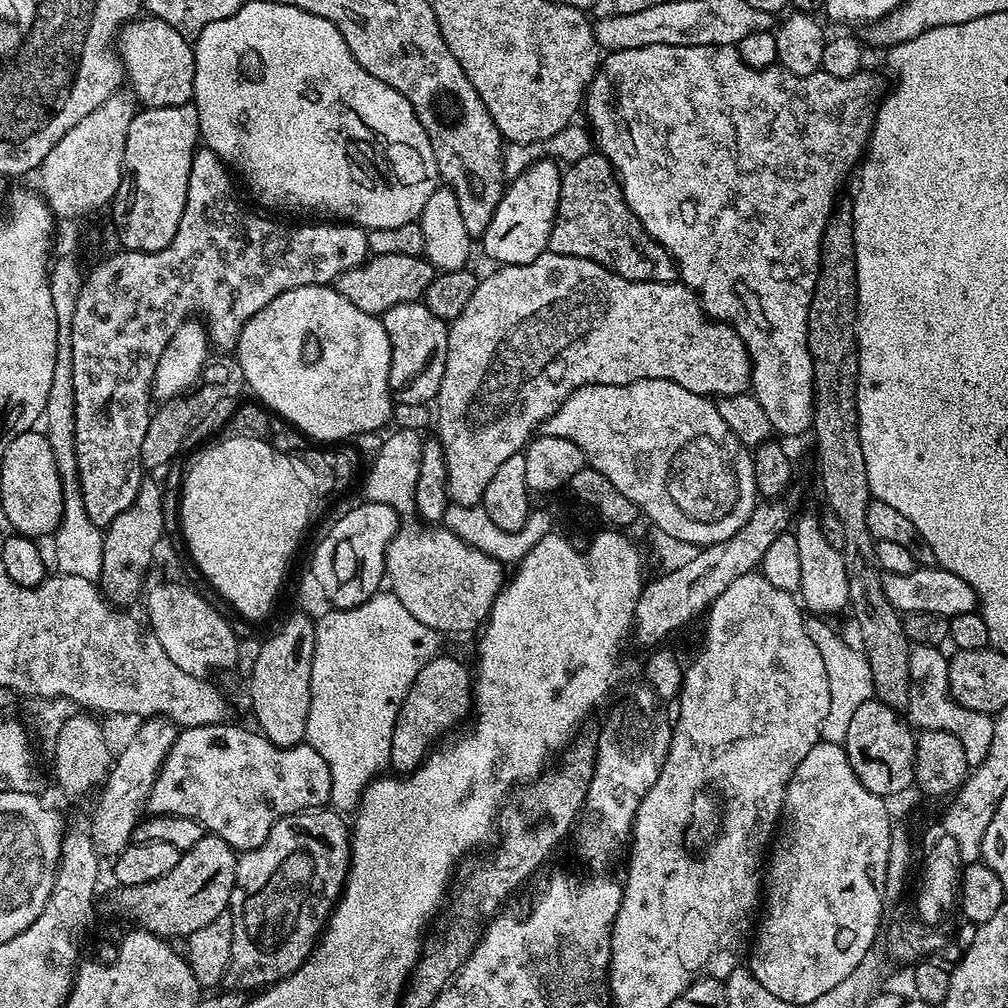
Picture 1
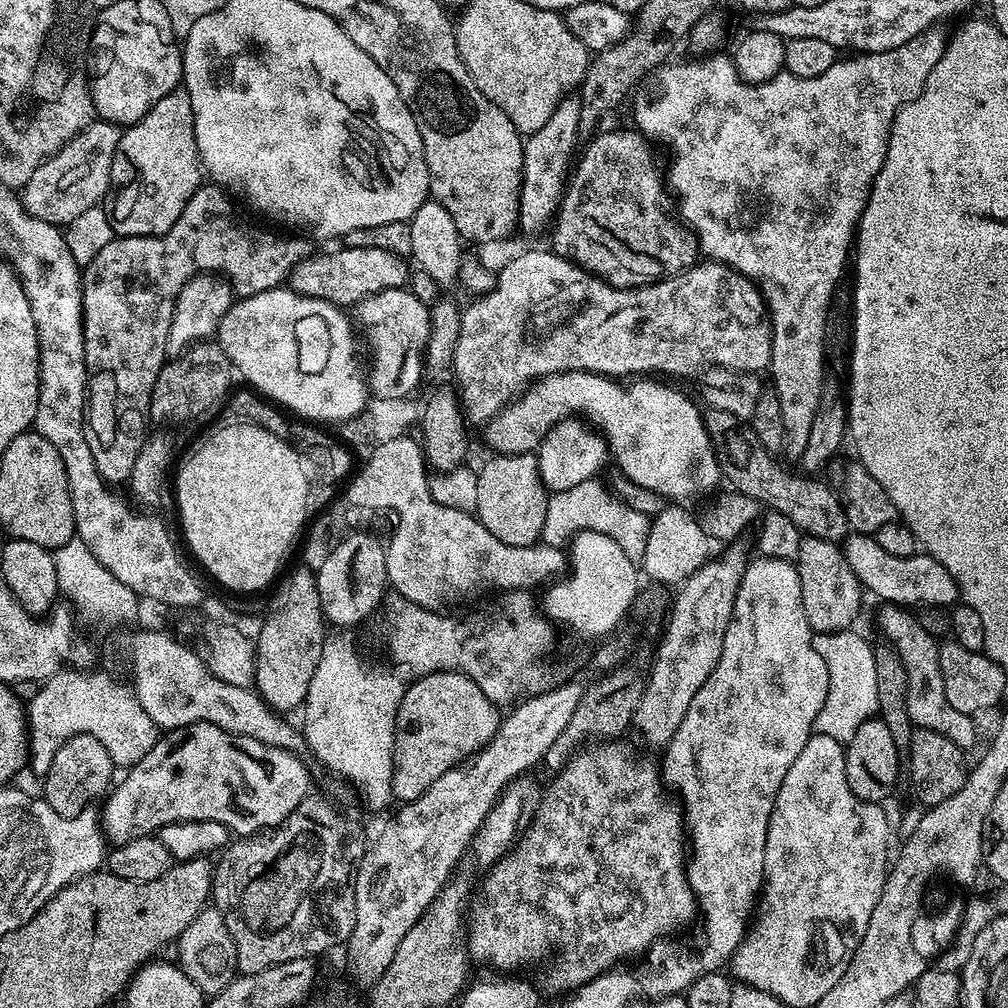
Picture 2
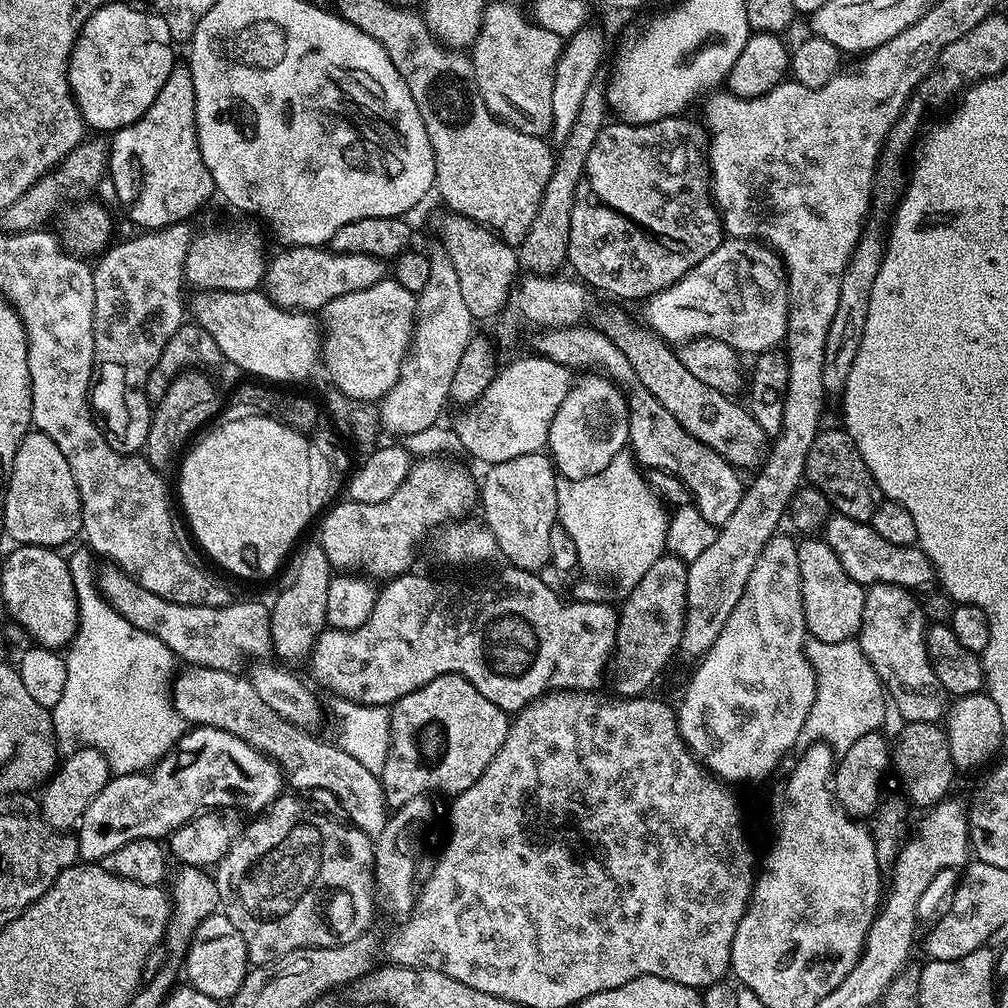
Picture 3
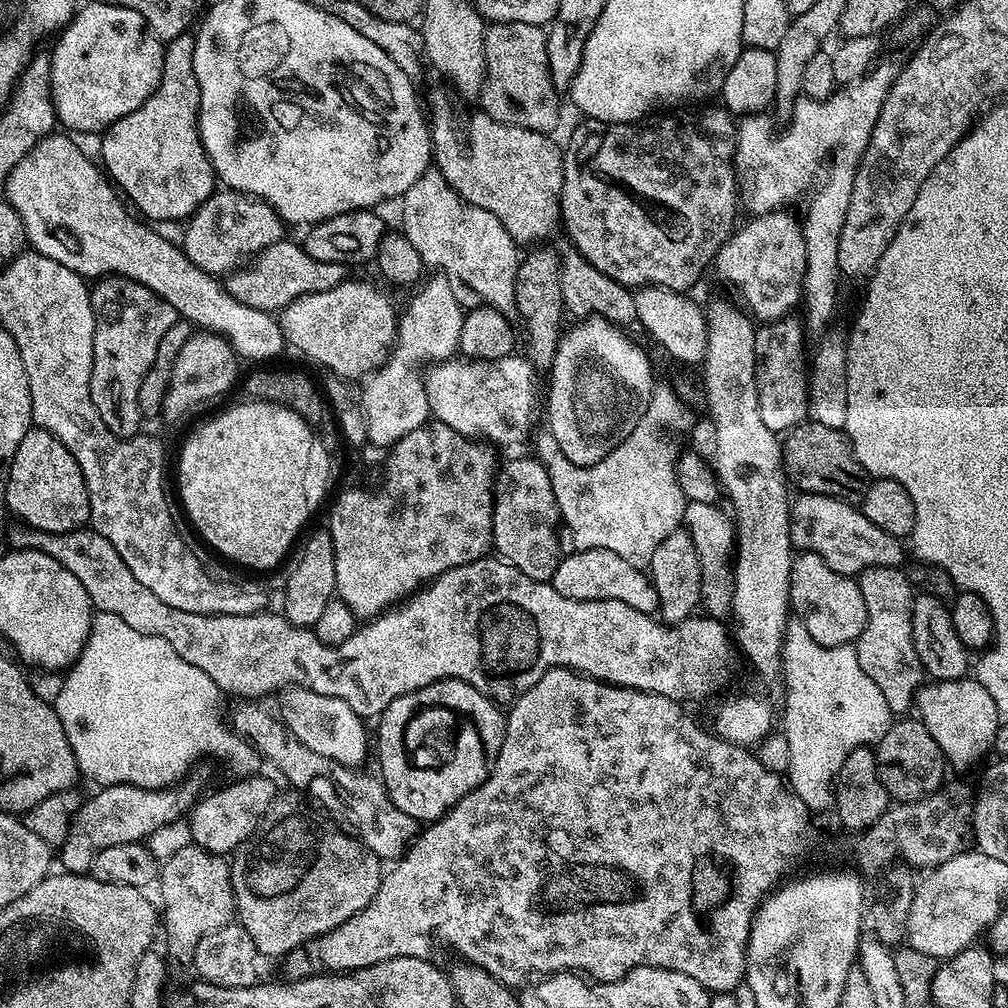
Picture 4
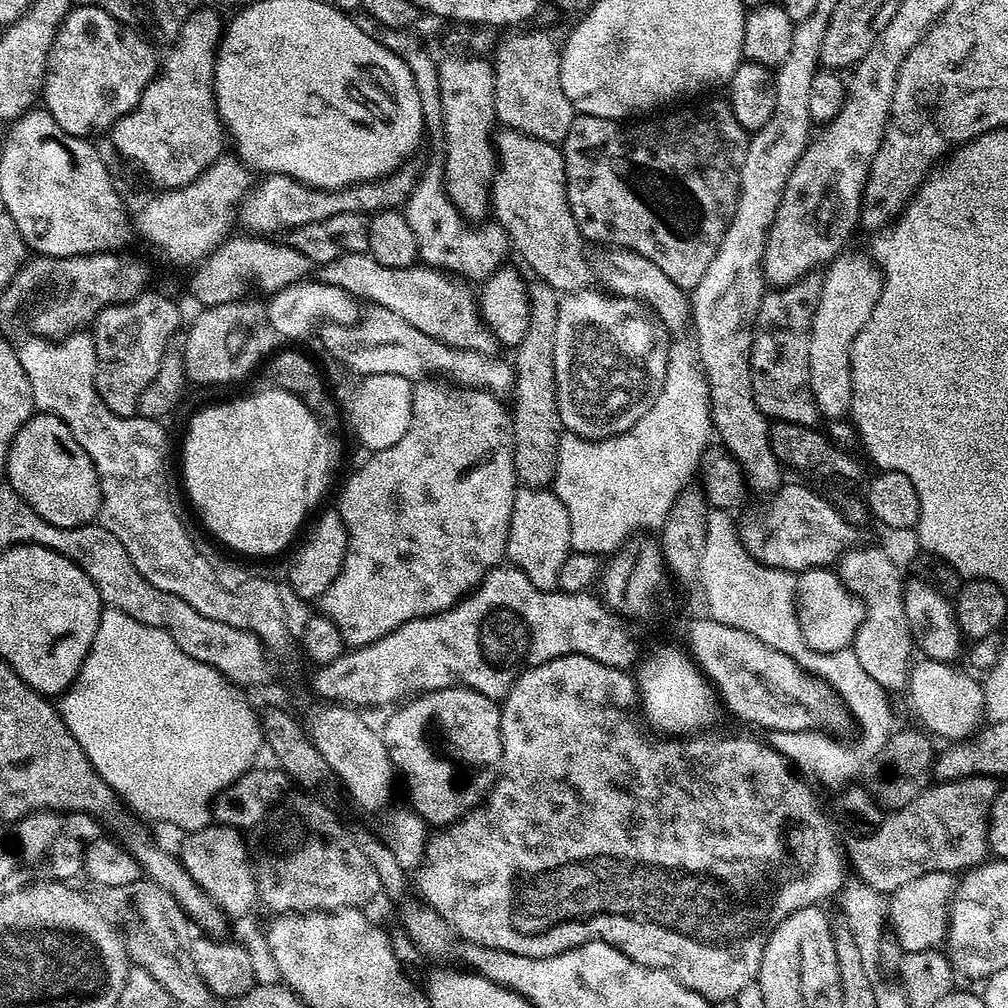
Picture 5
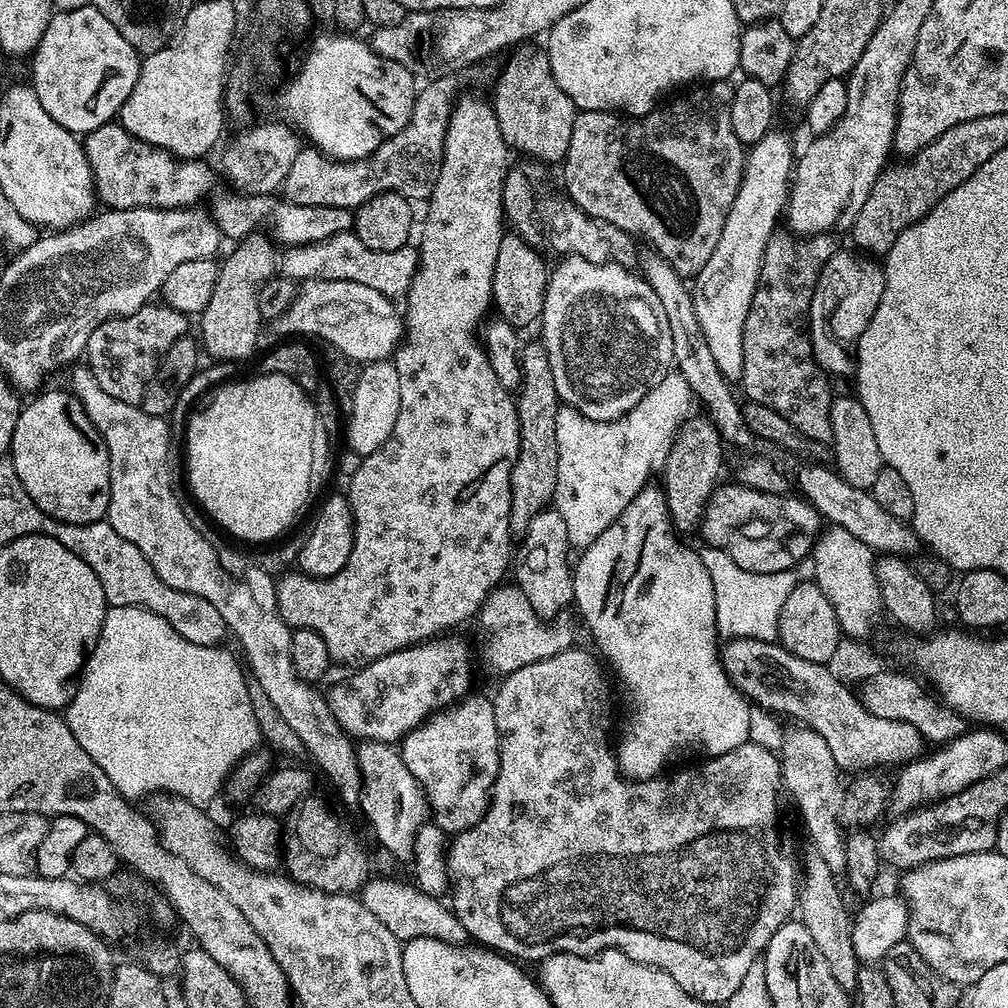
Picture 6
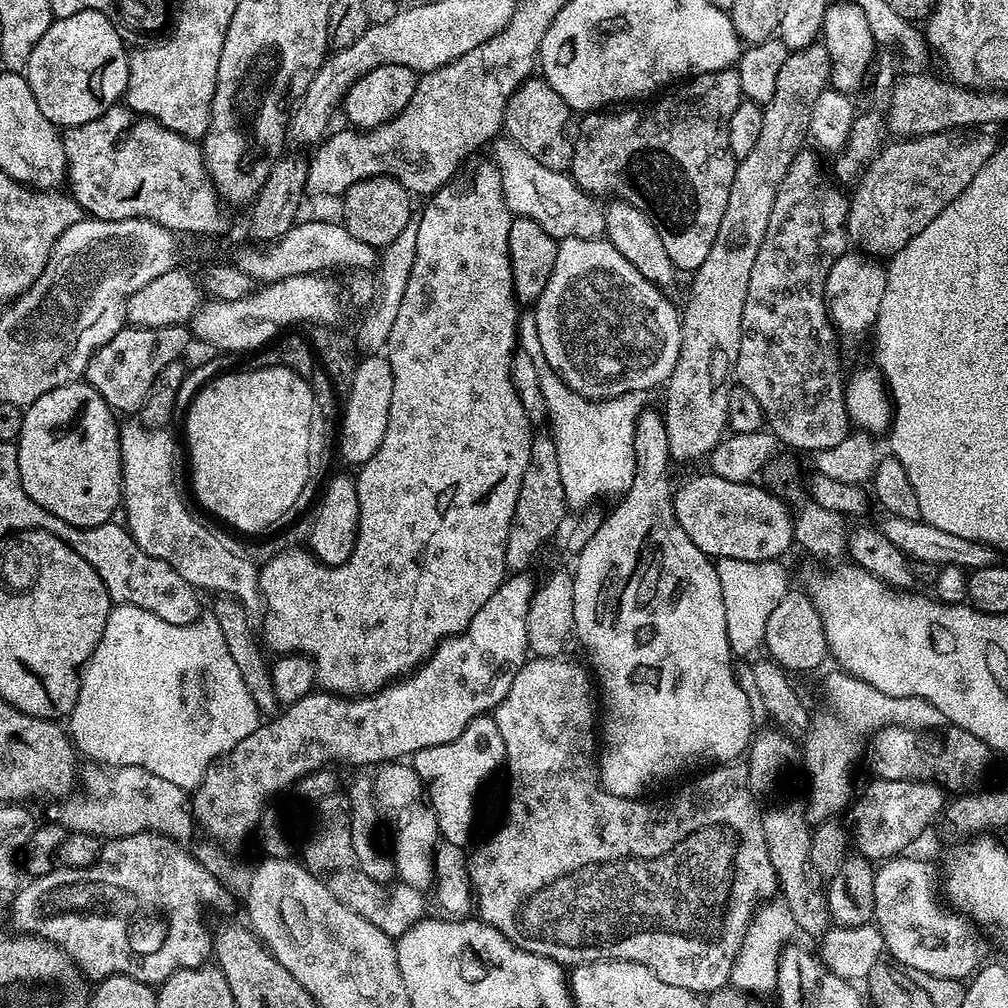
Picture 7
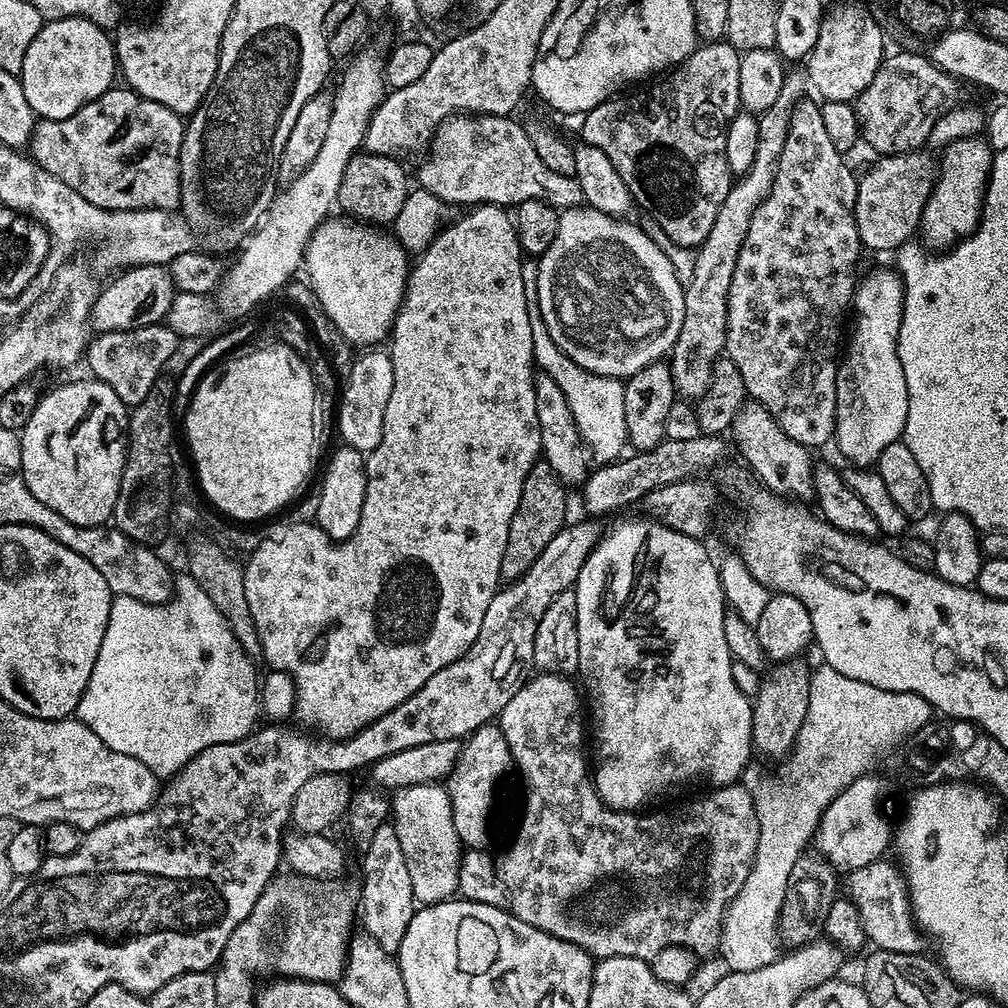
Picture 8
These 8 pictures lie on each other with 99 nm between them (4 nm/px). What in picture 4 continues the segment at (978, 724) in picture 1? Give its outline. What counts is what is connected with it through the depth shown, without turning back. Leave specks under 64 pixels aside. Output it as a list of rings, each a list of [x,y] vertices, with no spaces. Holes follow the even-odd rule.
[[[867,568],[858,577],[862,598],[866,602],[868,621],[862,634],[854,642],[858,666],[870,674],[874,686],[882,690],[886,706],[894,714],[904,714],[913,707],[917,692],[922,687],[926,673],[914,650],[912,633],[912,602],[914,589],[900,568]]]

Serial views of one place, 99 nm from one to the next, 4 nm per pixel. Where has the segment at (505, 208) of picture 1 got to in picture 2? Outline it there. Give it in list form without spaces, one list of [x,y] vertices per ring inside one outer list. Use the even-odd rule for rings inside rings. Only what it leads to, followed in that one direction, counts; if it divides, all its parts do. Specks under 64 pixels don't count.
[[[569,94],[558,106],[558,110],[554,110],[554,114],[550,116],[550,122],[546,122],[546,126],[542,126],[542,130],[531,133],[524,140],[522,186],[520,187],[520,219],[518,221],[518,228],[521,233],[523,231],[540,232],[544,227],[545,231],[553,223],[566,187],[566,179],[570,174],[570,164],[568,168],[568,162],[571,158],[573,161],[574,153],[577,151],[576,140],[579,141],[580,139],[580,101],[575,95]]]

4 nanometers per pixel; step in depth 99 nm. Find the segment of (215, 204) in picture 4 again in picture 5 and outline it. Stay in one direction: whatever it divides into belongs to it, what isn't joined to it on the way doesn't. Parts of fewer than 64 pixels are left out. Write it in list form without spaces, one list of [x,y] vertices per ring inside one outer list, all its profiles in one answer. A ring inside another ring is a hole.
[[[412,162],[405,163],[394,172],[380,177],[378,180],[367,180],[364,184],[352,184],[348,188],[325,190],[310,188],[293,176],[278,176],[268,174],[264,180],[255,185],[252,191],[238,205],[238,224],[248,234],[276,234],[285,230],[300,228],[315,220],[338,214],[339,212],[358,212],[375,214],[385,210],[395,209],[403,205],[416,188],[418,168]],[[284,228],[284,229],[283,229]]]

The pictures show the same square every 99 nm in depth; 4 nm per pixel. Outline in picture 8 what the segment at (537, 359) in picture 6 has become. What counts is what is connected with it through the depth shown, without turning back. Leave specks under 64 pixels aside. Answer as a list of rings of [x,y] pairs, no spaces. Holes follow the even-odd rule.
[[[538,462],[526,474],[526,482],[522,486],[522,498],[518,502],[518,510],[514,510],[514,518],[510,522],[510,534],[506,538],[506,550],[502,554],[500,567],[501,581],[511,582],[522,578],[530,566],[546,550],[550,538],[565,527],[564,515],[568,512],[568,500],[564,497],[566,485],[554,474],[549,464]]]

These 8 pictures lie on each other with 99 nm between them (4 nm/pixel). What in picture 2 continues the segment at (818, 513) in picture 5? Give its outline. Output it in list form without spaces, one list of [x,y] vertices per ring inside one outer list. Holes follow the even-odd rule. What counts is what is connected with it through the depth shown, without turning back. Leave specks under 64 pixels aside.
[[[852,534],[843,541],[842,551],[846,562],[850,562],[850,570],[861,582],[884,604],[898,604],[901,606],[927,606],[933,604],[939,608],[948,608],[960,600],[960,591],[950,578],[946,566],[927,554],[917,554],[898,558],[898,554],[889,554],[878,546],[875,538]]]

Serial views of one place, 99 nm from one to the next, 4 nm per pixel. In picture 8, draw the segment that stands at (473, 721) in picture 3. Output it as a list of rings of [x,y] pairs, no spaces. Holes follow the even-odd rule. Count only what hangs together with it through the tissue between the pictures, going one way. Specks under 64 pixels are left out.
[[[499,723],[483,724],[477,732],[463,741],[460,760],[452,775],[446,781],[450,806],[454,814],[454,830],[458,830],[461,845],[473,852],[483,852],[488,844],[488,819],[492,816],[492,799],[496,796],[496,783],[513,767],[510,746],[506,746],[506,738],[502,734]]]

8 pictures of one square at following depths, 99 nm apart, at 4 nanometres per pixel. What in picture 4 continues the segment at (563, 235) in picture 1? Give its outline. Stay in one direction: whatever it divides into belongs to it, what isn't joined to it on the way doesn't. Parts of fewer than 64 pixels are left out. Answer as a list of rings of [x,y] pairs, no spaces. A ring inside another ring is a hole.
[[[723,106],[717,108],[704,108],[701,112],[684,112],[681,116],[668,116],[665,120],[660,120],[657,124],[648,124],[649,122],[633,122],[631,124],[607,124],[601,120],[585,119],[584,124],[580,124],[572,132],[572,137],[568,140],[568,148],[563,149],[564,153],[564,181],[562,182],[562,194],[560,195],[560,218],[562,221],[563,231],[568,231],[571,247],[582,253],[586,258],[586,262],[590,262],[590,266],[594,266],[598,270],[602,270],[602,274],[606,274],[610,278],[614,278],[614,282],[624,285],[629,290],[635,290],[645,286],[655,286],[657,288],[672,288],[676,292],[687,293],[688,288],[692,288],[696,284],[696,279],[703,274],[704,271],[709,271],[710,265],[715,261],[716,255],[719,254],[720,248],[728,237],[732,235],[737,227],[738,219],[736,220],[736,204],[738,208],[738,181],[736,178],[736,129],[737,121],[734,119],[731,112]]]

